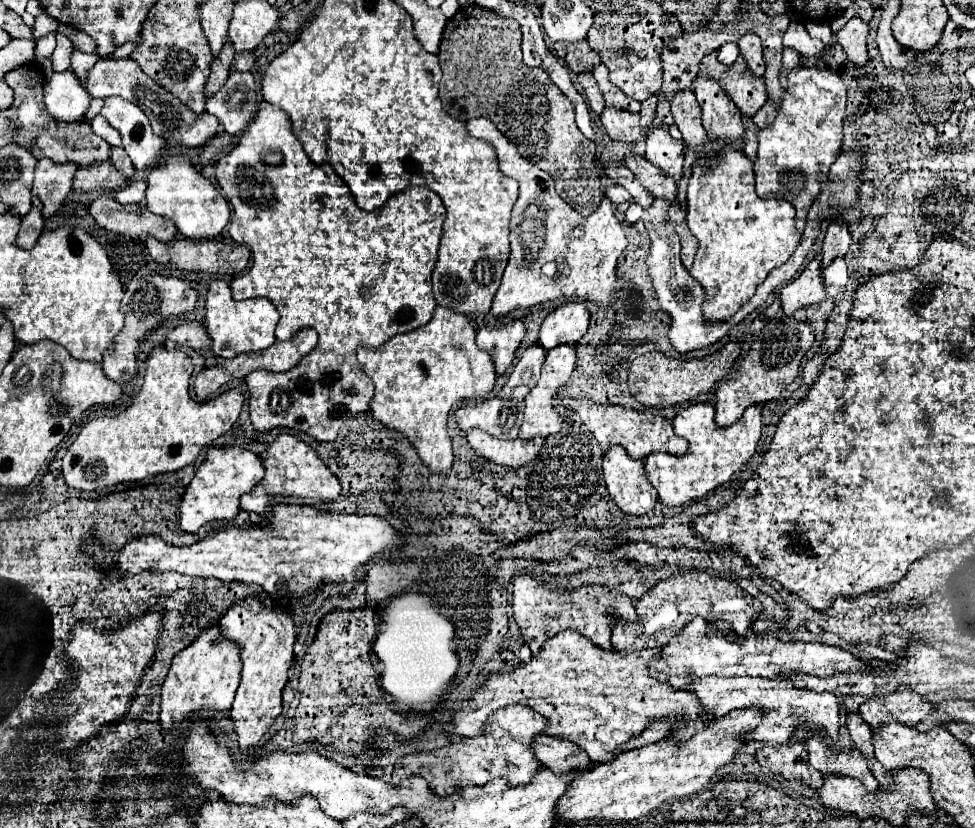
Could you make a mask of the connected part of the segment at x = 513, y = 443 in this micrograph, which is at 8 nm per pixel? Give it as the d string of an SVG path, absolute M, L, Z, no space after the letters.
M472 428L472 432L468 432L468 442L472 446L472 450L482 456L488 462L500 464L500 466L508 466L508 468L522 468L526 466L532 458L536 458L536 454L540 452L544 440L540 436L524 442L520 438L516 440L496 440L492 436L488 436L486 432L480 432L478 428Z

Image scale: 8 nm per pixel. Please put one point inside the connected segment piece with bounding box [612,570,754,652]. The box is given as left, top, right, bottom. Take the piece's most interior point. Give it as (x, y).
(672, 603)

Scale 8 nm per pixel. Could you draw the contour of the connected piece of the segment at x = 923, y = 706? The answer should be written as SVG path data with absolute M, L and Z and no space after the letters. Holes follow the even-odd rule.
M896 690L886 696L874 696L860 704L860 716L868 722L872 730L880 730L886 720L891 718L899 721L904 726L916 726L926 716L934 714L936 708L930 702L924 702L918 694L908 690ZM878 710L882 710L882 718L878 720Z

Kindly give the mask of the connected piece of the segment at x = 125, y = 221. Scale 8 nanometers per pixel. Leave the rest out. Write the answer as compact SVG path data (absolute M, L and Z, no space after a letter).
M98 196L90 206L90 214L100 228L112 234L128 238L154 236L160 242L170 242L176 236L172 220L152 214L146 206L124 208L112 196Z

